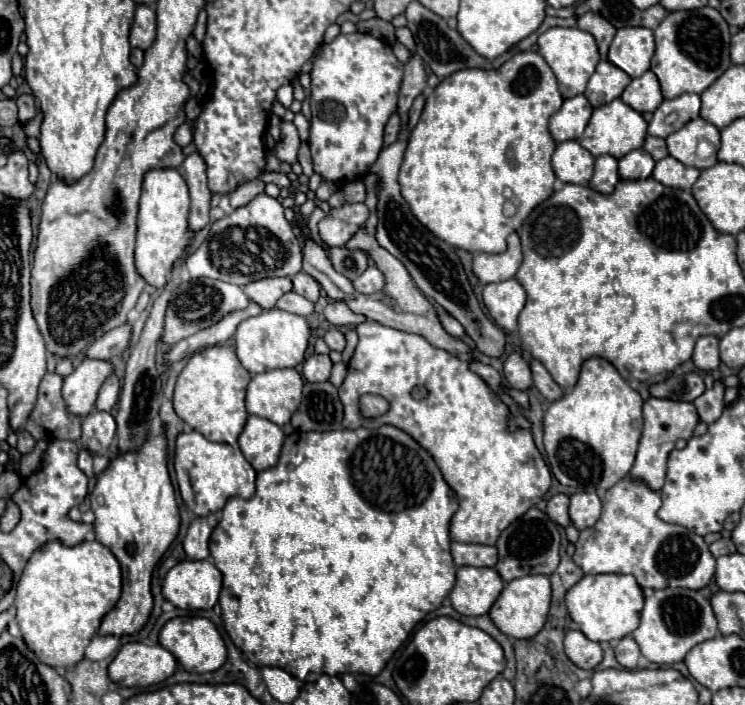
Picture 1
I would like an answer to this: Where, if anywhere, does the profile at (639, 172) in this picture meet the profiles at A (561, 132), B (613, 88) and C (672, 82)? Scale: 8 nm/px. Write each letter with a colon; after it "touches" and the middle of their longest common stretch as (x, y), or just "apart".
A: apart
B: apart
C: apart

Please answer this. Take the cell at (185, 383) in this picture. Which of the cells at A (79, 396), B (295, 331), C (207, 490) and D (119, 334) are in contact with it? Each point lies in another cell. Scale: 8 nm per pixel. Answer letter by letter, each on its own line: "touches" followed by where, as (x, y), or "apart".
A: apart
B: touches (240, 361)
C: touches (211, 440)
D: apart

